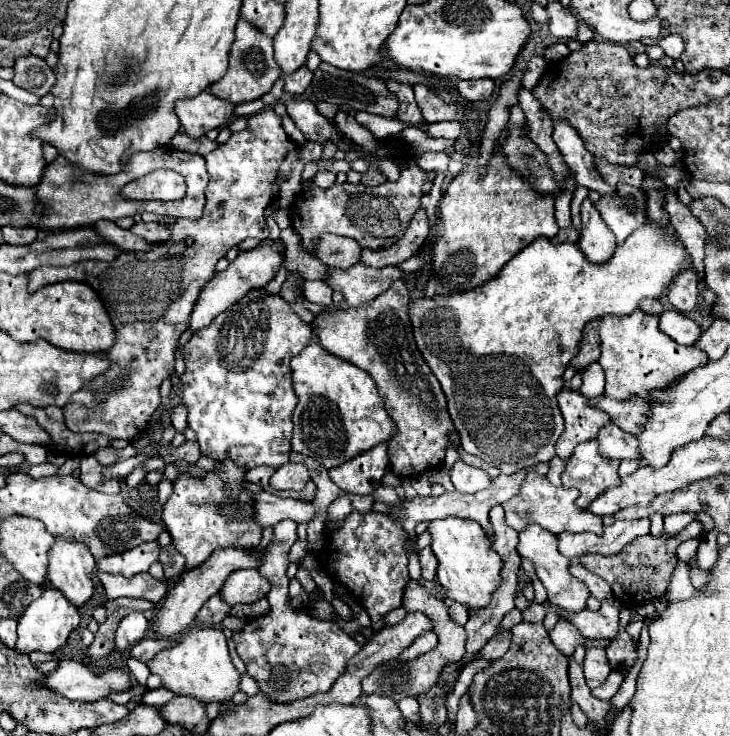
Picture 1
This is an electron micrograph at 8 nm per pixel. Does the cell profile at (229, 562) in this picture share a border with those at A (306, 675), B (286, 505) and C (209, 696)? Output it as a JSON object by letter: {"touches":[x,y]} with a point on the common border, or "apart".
{"A":{"touches":[262,560]},"B":"apart","C":{"touches":[184,631]}}

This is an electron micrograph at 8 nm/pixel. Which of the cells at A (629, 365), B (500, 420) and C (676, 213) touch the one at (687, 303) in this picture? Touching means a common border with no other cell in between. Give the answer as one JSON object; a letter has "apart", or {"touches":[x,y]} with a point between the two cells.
{"A":"apart","B":{"touches":[676,275]},"C":{"touches":[695,272]}}

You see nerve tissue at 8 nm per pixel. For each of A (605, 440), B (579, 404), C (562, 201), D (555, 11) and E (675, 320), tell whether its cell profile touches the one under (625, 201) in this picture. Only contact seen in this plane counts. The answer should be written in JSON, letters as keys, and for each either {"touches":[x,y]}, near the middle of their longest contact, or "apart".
{"A":"apart","B":"apart","C":"apart","D":"apart","E":"apart"}

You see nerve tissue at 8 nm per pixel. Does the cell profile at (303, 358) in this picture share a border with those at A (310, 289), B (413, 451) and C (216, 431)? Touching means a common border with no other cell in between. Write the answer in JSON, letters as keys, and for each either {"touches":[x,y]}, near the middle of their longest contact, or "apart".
{"A":"apart","B":{"touches":[365,373]},"C":{"touches":[294,391]}}

